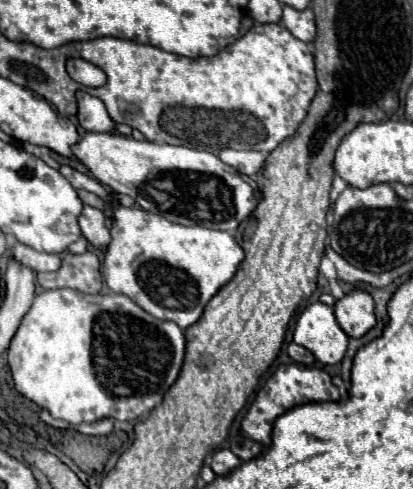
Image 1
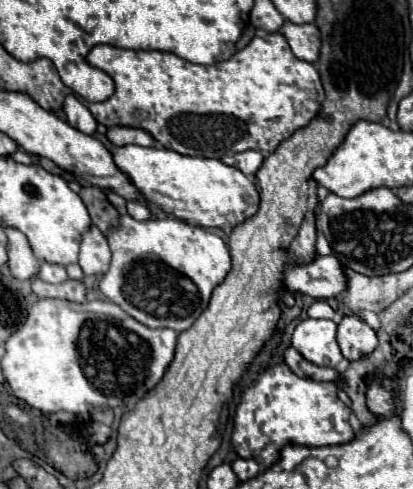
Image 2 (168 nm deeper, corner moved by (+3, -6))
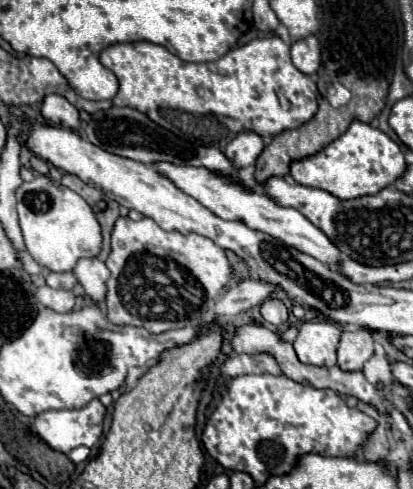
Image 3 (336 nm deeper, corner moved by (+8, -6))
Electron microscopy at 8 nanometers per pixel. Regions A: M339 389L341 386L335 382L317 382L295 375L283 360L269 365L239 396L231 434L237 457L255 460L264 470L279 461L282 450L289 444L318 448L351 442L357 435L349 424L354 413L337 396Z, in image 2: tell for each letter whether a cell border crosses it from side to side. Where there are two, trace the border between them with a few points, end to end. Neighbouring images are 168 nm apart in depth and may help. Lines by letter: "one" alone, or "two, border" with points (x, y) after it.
A: one

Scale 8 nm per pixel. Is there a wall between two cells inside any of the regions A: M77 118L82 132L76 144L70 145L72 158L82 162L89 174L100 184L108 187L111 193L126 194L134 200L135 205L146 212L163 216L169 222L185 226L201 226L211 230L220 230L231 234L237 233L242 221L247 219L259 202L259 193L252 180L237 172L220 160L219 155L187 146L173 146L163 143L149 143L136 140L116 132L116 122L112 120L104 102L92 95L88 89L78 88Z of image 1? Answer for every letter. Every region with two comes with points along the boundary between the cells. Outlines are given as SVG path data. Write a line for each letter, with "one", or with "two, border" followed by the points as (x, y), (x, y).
A: two, border (115, 131), (107, 133), (82, 132)

